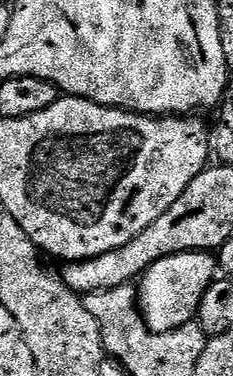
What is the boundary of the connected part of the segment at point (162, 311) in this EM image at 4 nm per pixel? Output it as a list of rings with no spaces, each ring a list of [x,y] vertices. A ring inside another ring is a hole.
[[[181,252],[157,260],[140,277],[138,303],[147,326],[154,332],[171,332],[191,323],[198,315],[204,290],[208,290],[215,278],[216,260],[210,252]]]

